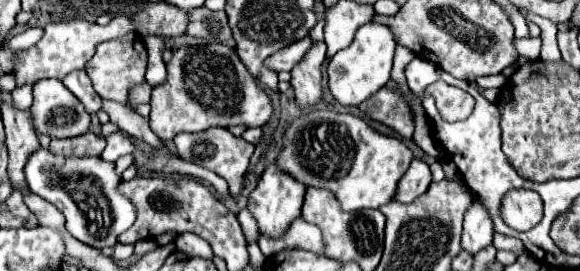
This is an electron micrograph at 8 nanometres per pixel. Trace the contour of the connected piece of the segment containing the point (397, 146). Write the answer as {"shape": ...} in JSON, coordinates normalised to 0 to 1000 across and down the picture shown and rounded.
{"shape":[[[536,406],[516,428],[491,487],[491,546],[478,583],[484,620],[505,642],[505,657],[519,664],[529,686],[564,694],[578,723],[584,723],[588,768],[595,768],[598,782],[626,775],[626,768],[653,768],[660,753],[671,753],[681,731],[684,679],[702,635],[709,590],[712,590],[712,561],[691,517],[653,494],[626,435],[616,435],[609,421],[584,421],[571,406]]]}

